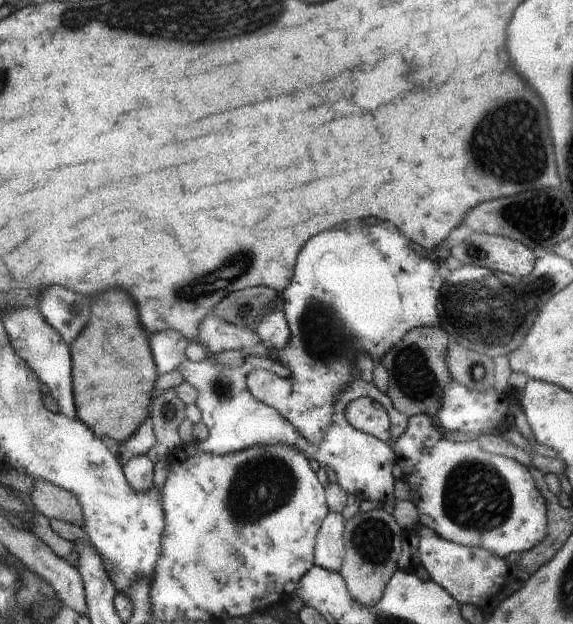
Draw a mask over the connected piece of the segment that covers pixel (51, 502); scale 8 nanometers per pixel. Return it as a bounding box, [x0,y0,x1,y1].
[27,479,86,528]

